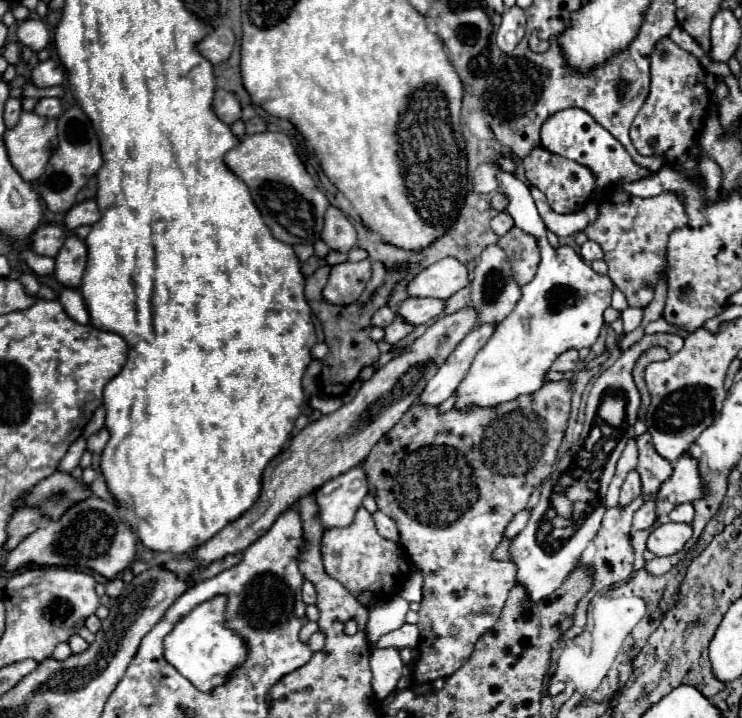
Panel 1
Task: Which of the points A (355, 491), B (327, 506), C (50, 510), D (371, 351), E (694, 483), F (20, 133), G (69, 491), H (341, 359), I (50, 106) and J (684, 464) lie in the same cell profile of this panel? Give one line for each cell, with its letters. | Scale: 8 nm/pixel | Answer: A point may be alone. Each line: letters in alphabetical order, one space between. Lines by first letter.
A B
C G
D H
E J
F
I

